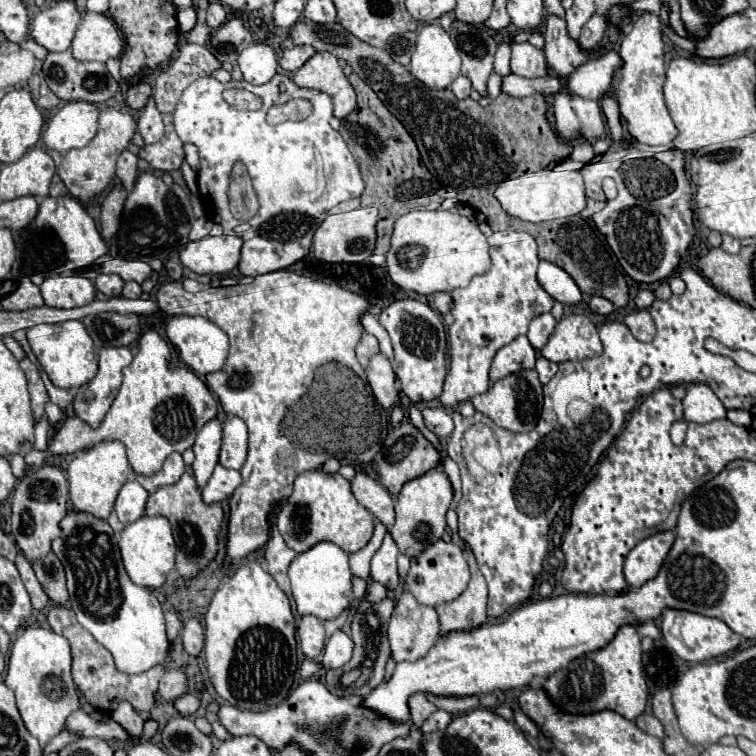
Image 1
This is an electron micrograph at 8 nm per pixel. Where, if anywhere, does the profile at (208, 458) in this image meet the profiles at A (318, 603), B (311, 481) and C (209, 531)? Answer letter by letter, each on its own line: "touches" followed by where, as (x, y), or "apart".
A: apart
B: apart
C: touches (195, 479)

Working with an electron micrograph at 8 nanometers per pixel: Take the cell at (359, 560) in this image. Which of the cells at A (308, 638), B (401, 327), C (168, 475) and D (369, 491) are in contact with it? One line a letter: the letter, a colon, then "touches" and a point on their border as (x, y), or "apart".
A: apart
B: apart
C: apart
D: touches (382, 523)

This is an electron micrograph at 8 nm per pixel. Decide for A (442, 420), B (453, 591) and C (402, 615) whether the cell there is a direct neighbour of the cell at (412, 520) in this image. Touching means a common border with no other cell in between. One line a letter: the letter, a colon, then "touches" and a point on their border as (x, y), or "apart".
A: apart
B: touches (426, 547)
C: apart

